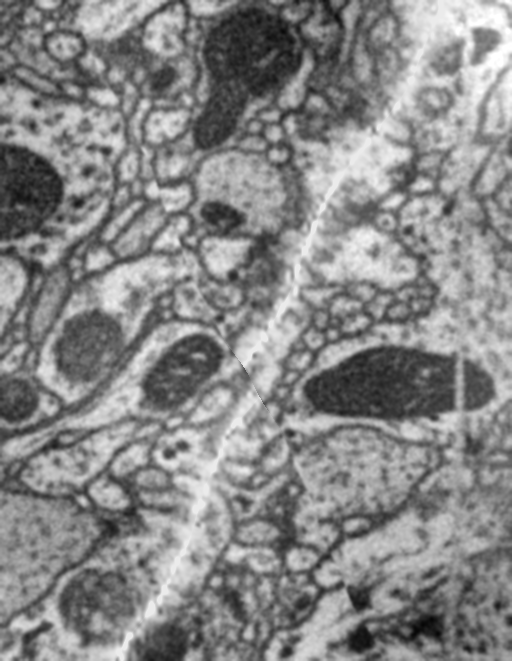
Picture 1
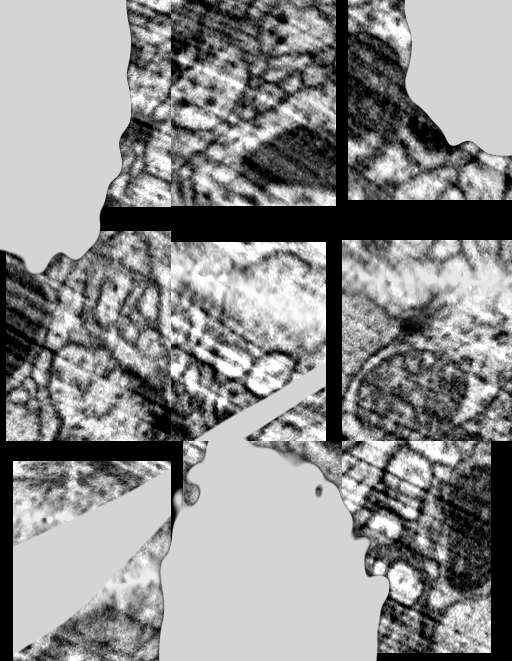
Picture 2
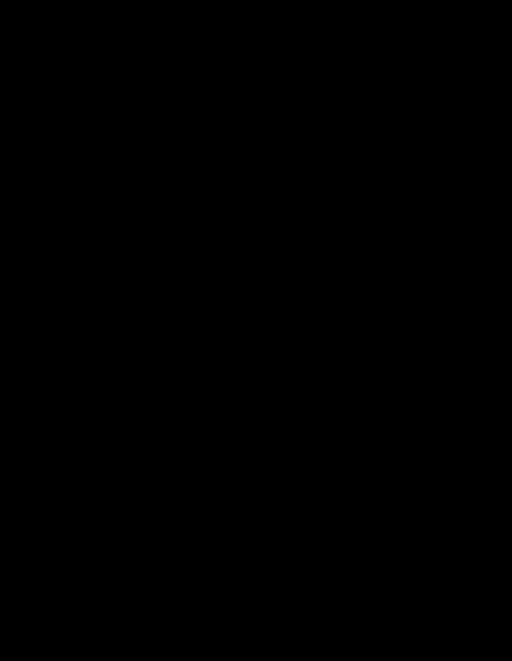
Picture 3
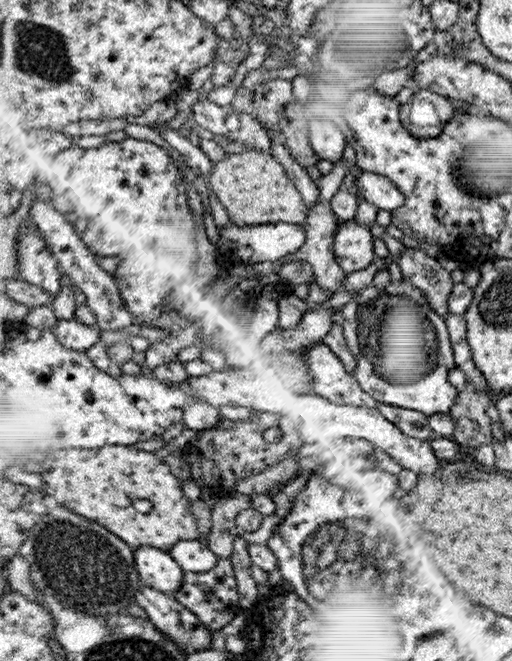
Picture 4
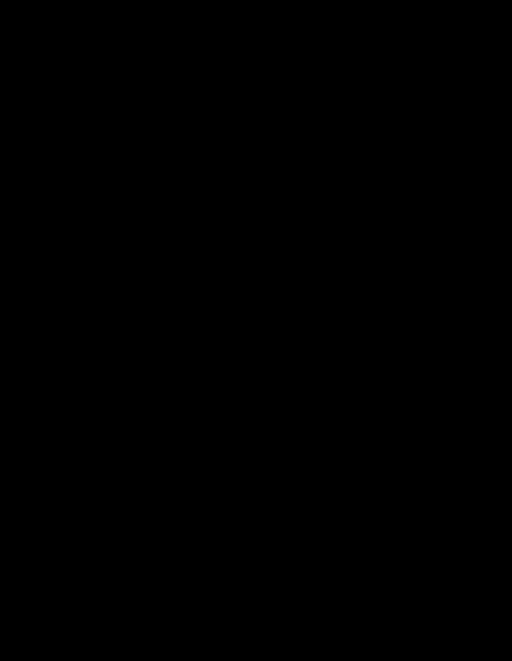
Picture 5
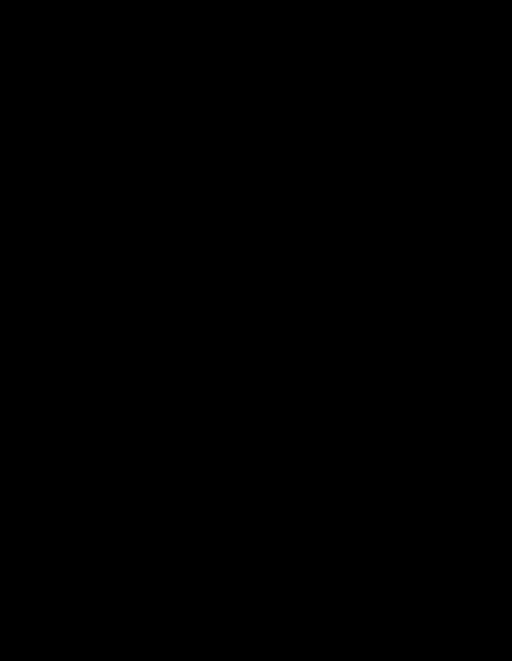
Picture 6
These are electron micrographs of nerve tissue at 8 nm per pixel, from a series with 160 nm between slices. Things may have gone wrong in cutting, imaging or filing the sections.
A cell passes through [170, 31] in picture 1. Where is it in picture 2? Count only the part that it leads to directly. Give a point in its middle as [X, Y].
[406, 478]

